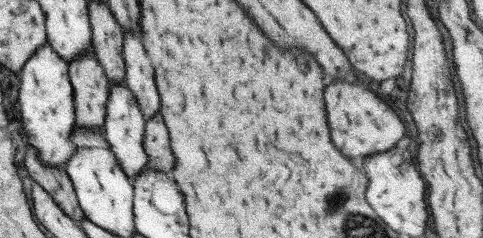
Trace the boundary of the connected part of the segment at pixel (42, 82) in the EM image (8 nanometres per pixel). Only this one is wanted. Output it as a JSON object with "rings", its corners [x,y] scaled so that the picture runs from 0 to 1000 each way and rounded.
{"rings":[[[97,176],[54,256],[37,324],[43,517],[58,609],[64,605],[79,630],[77,655],[91,689],[133,702],[157,639],[155,605],[145,580],[155,534],[155,437],[143,265],[124,244]]]}

